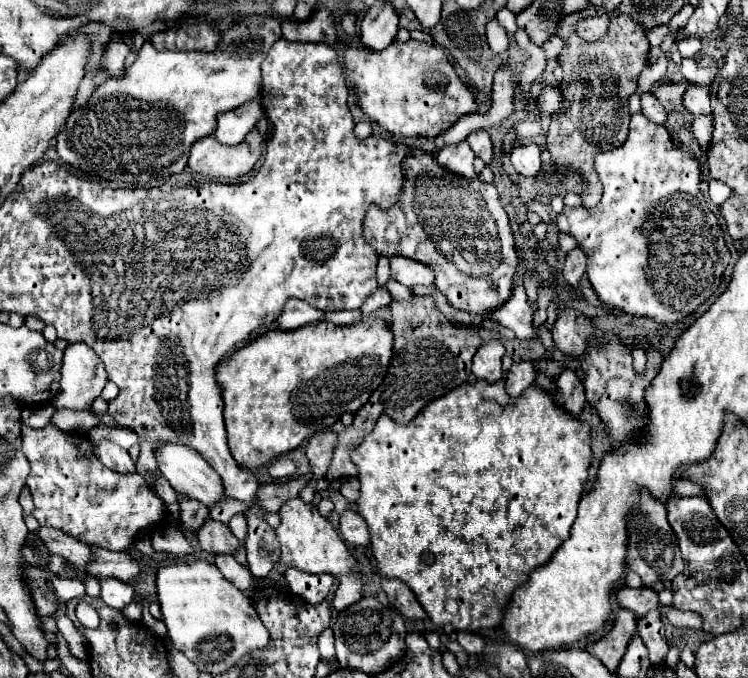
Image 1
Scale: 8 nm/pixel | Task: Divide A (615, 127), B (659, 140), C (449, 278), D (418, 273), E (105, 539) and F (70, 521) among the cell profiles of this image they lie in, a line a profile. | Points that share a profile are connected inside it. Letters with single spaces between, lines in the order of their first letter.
A
B
C
D
E F

